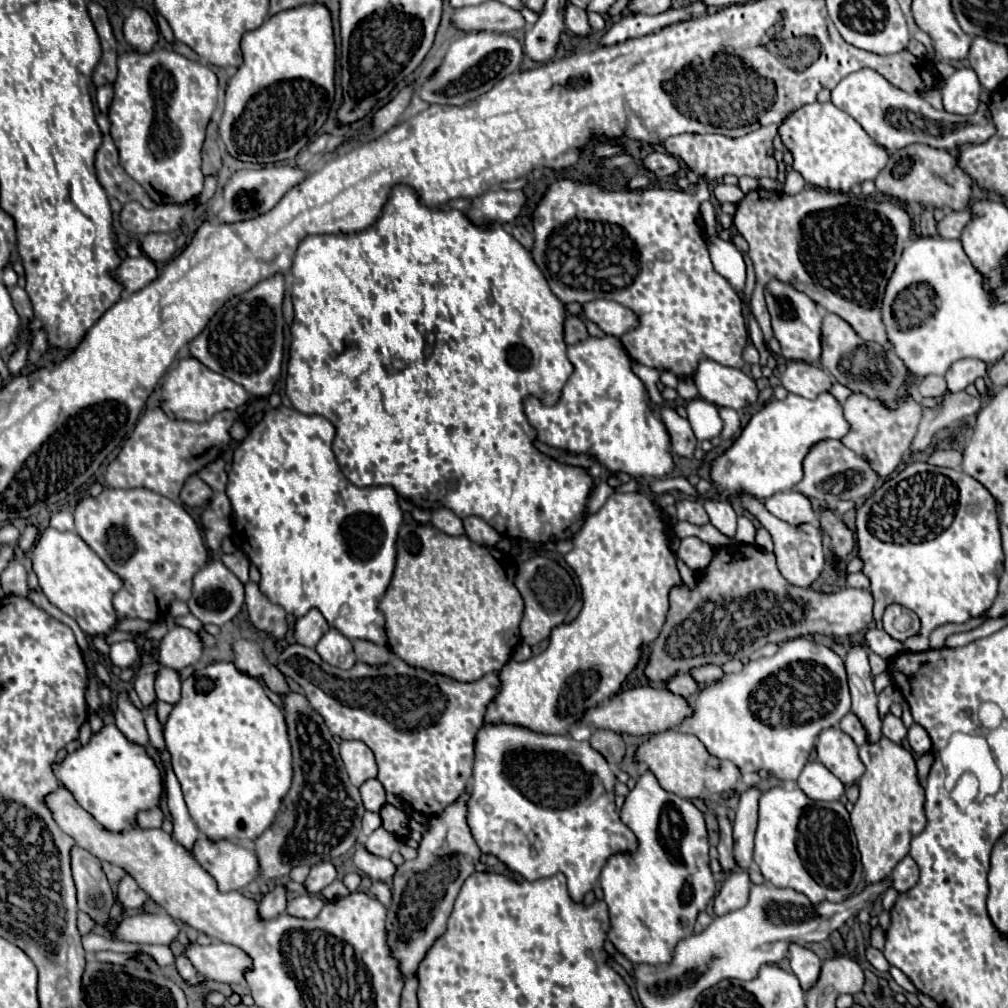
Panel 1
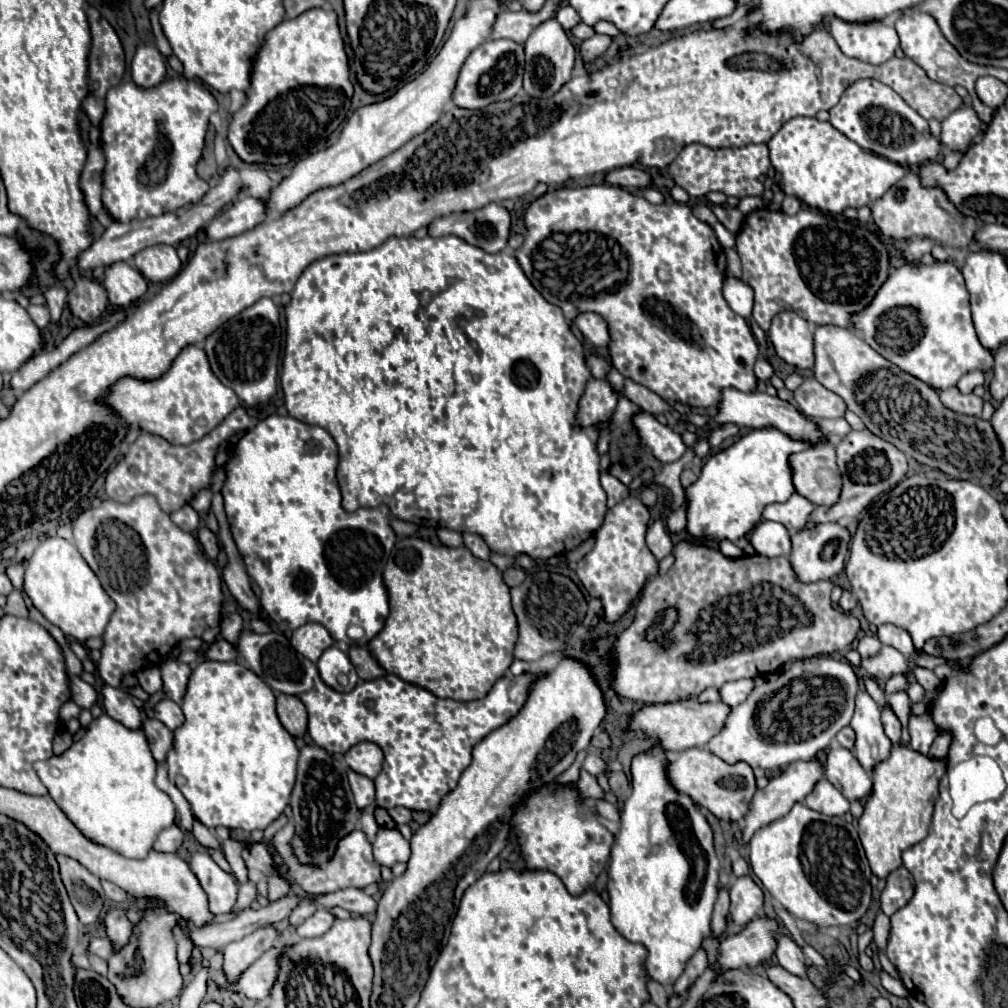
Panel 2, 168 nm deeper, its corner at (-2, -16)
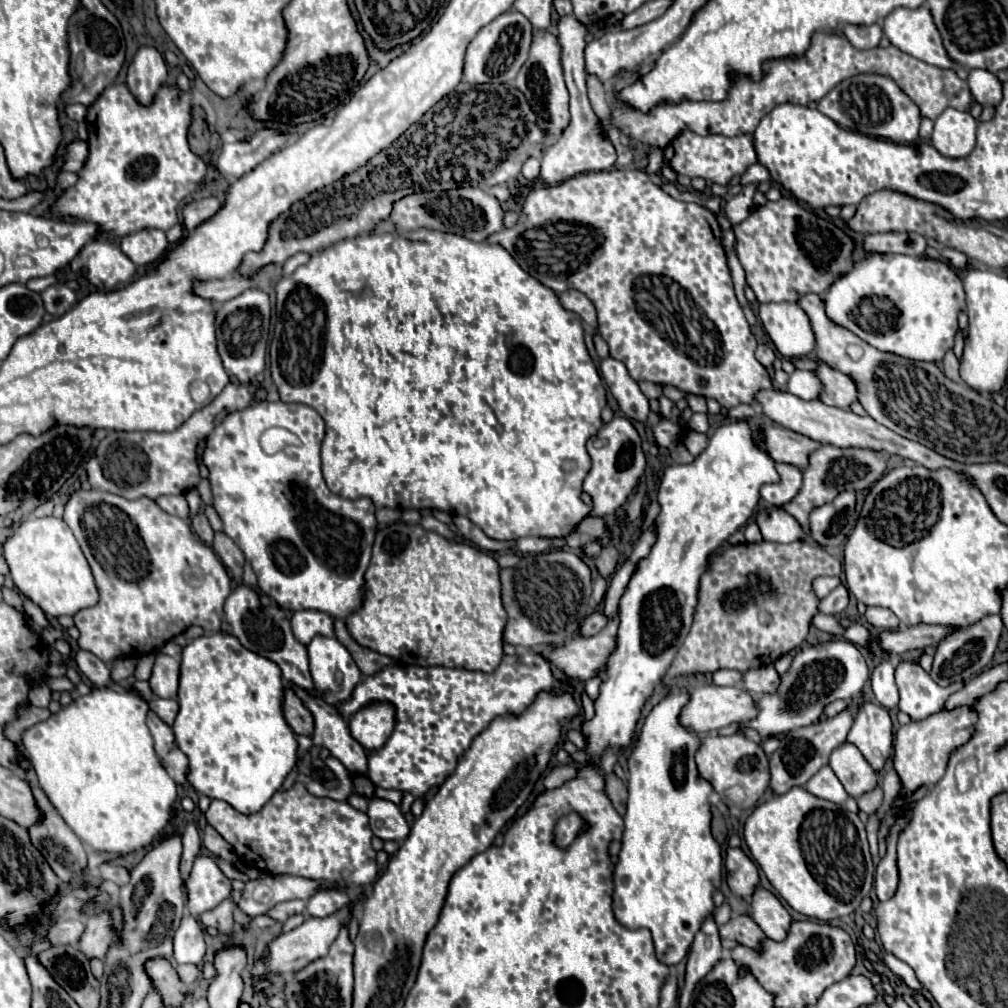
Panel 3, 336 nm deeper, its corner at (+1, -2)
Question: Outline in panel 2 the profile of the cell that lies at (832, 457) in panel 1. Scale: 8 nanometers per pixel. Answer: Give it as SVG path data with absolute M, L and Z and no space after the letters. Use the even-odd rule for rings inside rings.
M819 444L789 456L795 490L817 506L831 506L839 500L841 474L831 444Z

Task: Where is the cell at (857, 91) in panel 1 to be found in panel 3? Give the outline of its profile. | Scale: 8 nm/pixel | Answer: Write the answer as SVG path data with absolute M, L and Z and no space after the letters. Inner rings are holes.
M858 74L842 80L818 102L818 110L844 128L876 138L888 138L896 144L916 142L922 120L918 106L904 94L904 90L890 76L882 74Z

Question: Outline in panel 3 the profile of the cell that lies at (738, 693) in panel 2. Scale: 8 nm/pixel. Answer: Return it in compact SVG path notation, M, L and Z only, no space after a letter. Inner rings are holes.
M772 664L760 666L760 668L750 668L742 674L742 690L746 690L752 696L770 692L778 688L778 672L774 670Z

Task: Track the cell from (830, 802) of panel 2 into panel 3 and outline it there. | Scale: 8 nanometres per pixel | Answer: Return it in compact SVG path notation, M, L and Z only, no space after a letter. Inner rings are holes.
M824 766L822 770L818 770L806 784L806 790L822 800L840 804L848 798L844 786L840 784L840 780L836 778L836 774L830 770L830 766Z

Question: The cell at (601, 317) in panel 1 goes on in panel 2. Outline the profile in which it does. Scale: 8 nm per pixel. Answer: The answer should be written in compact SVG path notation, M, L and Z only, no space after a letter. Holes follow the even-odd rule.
M581 312L581 316L577 316L573 322L593 346L607 348L609 330L607 330L607 322L601 316L597 316L595 312Z

